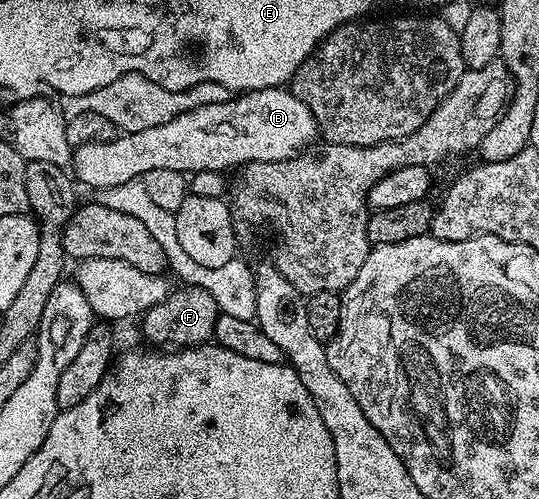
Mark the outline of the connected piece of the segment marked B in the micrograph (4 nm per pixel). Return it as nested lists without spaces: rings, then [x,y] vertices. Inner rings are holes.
[[[286,87],[266,88],[236,95],[225,102],[195,108],[192,112],[181,114],[161,126],[149,126],[149,130],[119,134],[109,142],[78,145],[73,152],[73,172],[80,185],[88,184],[91,190],[98,190],[138,180],[149,174],[149,170],[177,170],[184,174],[223,172],[226,168],[238,169],[244,164],[253,162],[291,160],[300,152],[306,152],[316,140],[315,119],[309,106],[305,106],[305,102],[301,102],[301,98],[297,98],[295,93]]]

